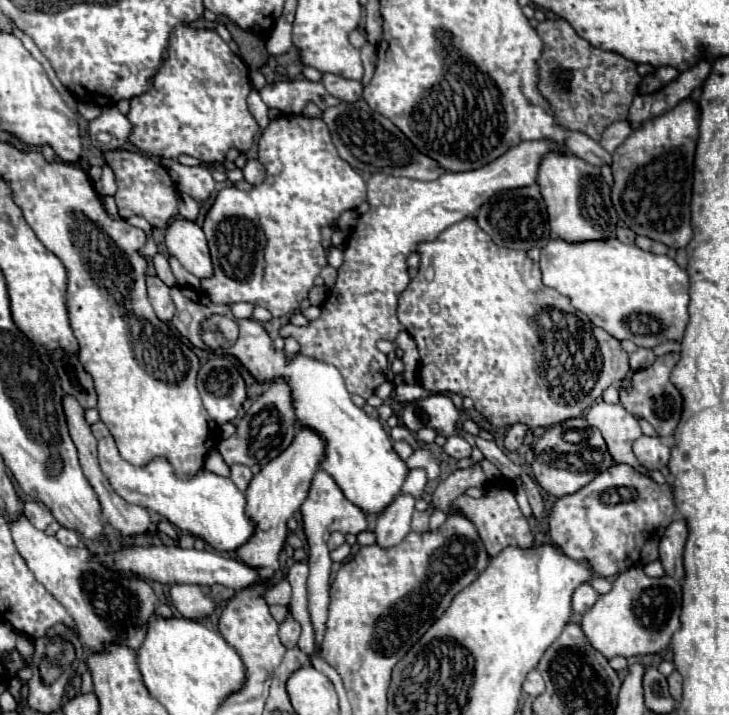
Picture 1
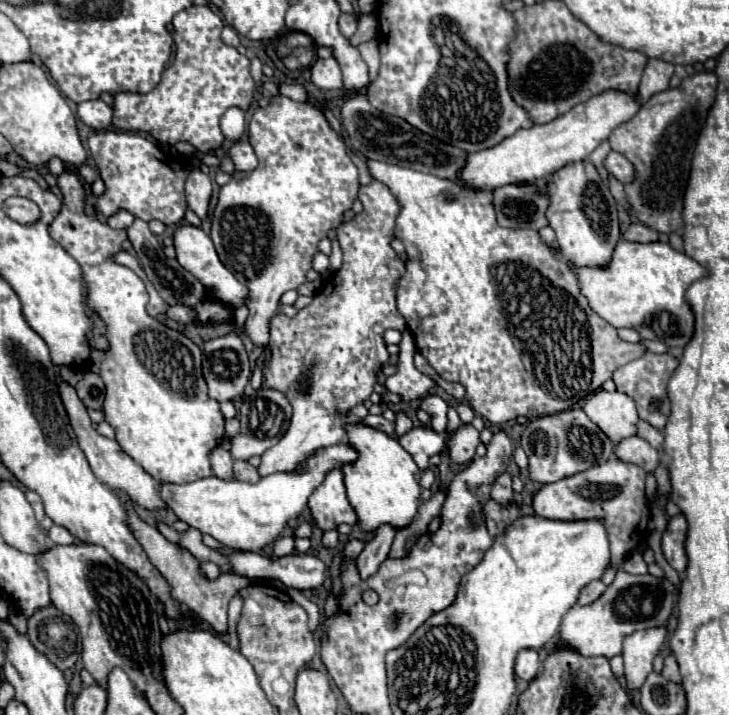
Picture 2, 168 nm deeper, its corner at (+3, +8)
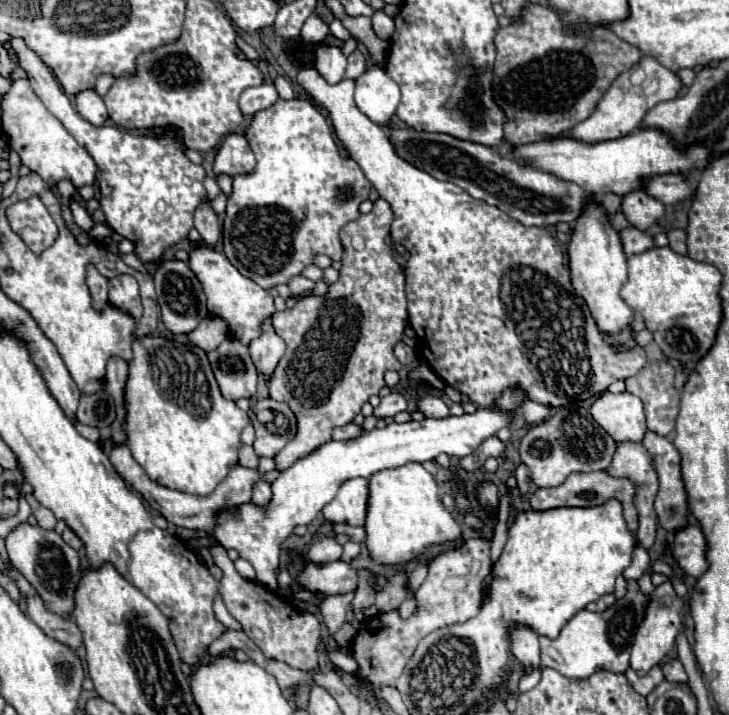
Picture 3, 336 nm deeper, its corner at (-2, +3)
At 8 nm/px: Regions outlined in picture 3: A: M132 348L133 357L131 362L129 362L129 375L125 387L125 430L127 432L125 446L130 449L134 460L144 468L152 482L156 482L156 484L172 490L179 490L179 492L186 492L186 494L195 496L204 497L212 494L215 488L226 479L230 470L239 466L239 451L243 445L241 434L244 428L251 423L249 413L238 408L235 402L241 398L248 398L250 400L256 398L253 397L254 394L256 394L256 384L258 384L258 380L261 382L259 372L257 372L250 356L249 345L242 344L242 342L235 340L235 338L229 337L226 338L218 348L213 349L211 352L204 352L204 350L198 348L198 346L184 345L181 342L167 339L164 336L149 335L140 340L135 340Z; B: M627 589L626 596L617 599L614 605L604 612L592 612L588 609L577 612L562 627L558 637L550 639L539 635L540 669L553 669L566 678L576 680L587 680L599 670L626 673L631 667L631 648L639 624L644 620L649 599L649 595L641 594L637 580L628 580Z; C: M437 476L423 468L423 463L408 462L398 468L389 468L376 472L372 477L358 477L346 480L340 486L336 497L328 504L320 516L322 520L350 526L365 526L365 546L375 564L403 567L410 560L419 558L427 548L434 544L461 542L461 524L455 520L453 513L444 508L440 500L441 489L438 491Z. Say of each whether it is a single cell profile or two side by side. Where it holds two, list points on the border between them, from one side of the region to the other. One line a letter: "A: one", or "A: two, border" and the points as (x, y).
A: two, border (207, 352), (206, 356), (219, 390), (227, 399), (234, 401)
B: one
C: two, border (369, 478), (367, 512), (364, 518), (365, 525)

